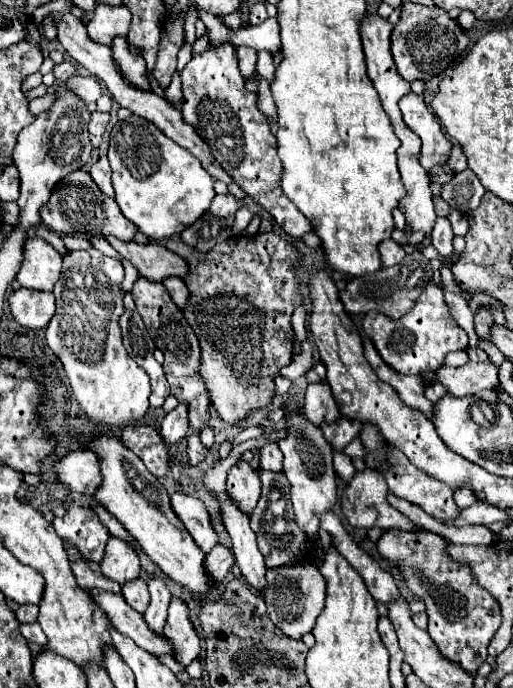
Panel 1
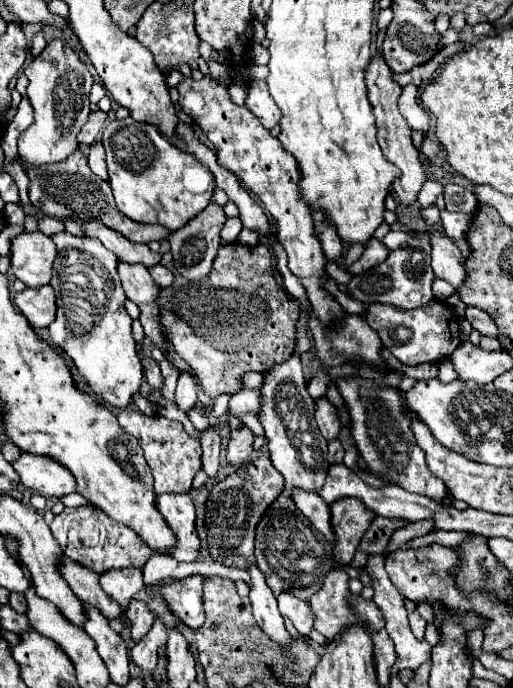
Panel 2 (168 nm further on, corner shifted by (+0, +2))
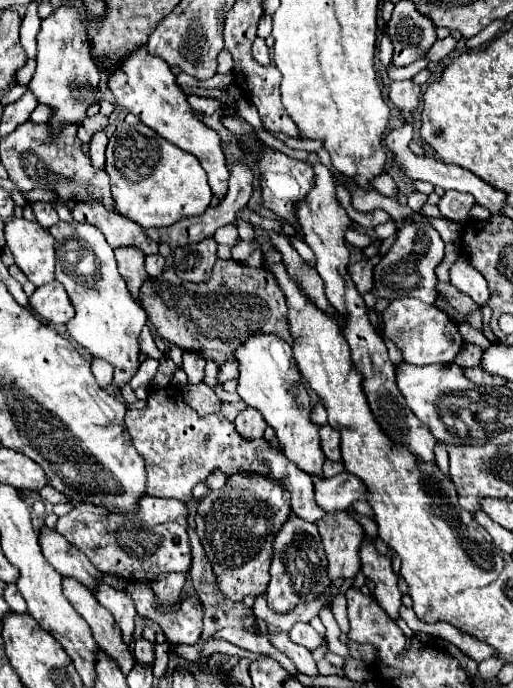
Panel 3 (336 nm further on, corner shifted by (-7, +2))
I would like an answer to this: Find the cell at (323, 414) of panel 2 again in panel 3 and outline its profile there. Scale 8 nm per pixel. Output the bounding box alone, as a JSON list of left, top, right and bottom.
[320,425,340,461]

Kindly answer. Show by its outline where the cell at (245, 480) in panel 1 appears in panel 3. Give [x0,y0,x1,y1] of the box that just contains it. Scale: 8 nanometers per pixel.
[234,407,268,439]

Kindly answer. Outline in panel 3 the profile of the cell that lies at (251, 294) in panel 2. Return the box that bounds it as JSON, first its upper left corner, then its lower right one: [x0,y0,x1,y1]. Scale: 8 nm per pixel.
[138,259,292,365]

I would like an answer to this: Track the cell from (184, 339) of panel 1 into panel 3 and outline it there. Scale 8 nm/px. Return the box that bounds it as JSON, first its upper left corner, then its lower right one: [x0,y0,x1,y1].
[114,247,148,297]

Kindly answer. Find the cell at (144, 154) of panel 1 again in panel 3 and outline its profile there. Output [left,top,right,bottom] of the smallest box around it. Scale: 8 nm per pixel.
[106,123,212,229]

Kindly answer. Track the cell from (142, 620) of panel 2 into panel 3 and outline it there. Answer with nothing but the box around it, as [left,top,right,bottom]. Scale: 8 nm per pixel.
[134,639,154,665]

